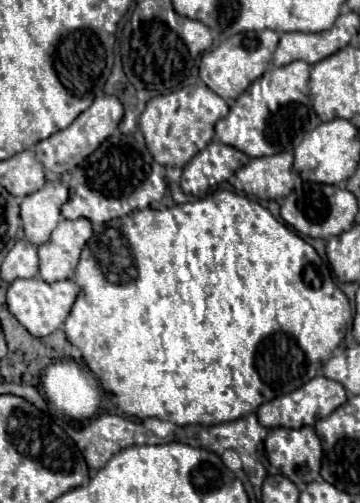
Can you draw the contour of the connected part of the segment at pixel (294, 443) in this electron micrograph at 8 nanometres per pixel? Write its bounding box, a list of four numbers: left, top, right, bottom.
[264,426,322,484]

